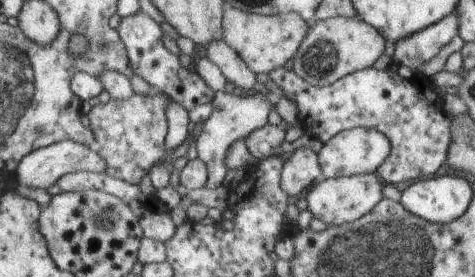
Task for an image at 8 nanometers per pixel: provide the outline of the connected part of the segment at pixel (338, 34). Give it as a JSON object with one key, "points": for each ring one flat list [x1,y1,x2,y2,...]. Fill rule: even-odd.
{"points":[[337,16,318,20,307,35,307,44,299,48,299,56,295,56,293,60,293,69,309,84,317,87,329,86,355,70,371,68,375,60,383,54,383,48,385,40,382,33,359,16]]}

